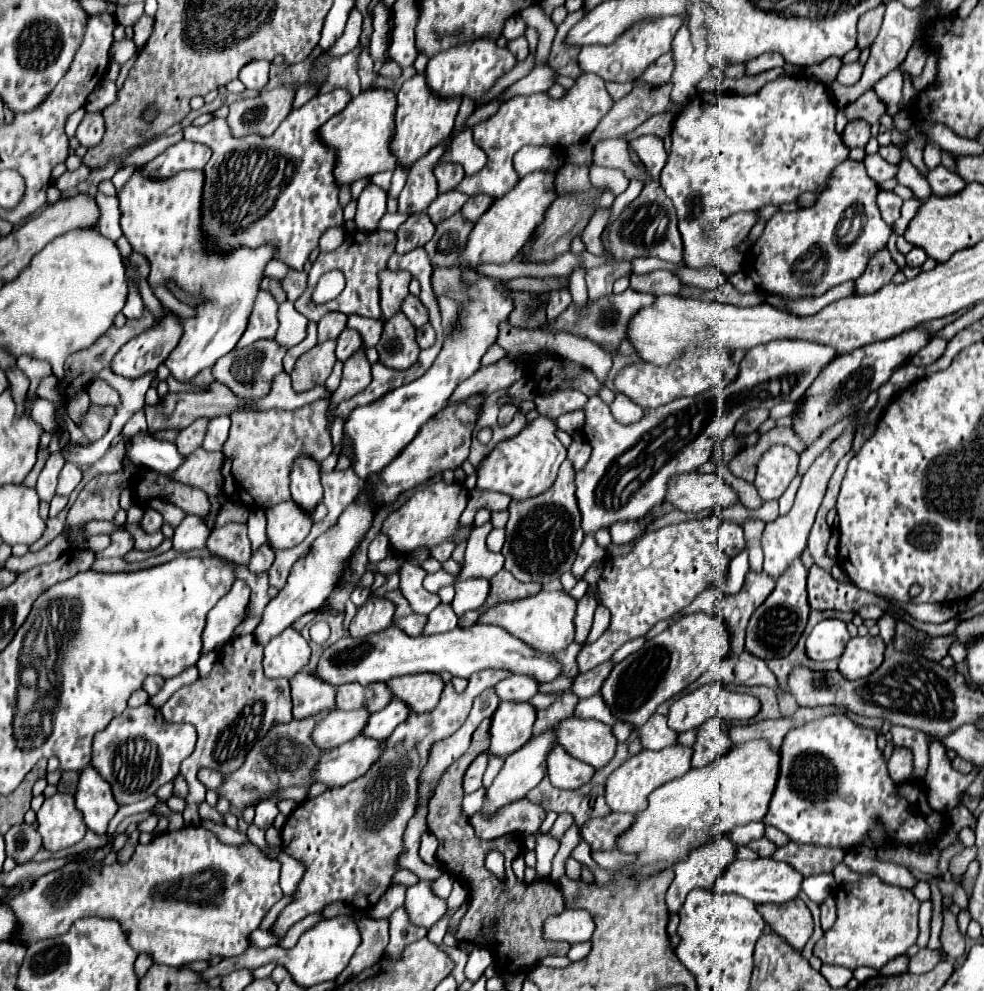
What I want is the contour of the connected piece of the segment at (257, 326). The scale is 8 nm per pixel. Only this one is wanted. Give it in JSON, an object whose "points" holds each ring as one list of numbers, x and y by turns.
{"points":[[261,290,255,298,255,306,249,316,249,326,247,326,245,334,241,336,241,340,237,342,235,350,245,348,245,346,249,346,257,340,263,340,263,338,267,338,267,340,273,338,279,328,277,308,279,308,279,304,273,300,273,296,269,292]]}

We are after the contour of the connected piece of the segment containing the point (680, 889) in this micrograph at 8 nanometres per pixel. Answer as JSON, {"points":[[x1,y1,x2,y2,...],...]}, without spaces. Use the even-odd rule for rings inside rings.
{"points":[[725,836,711,844,699,846,697,850,691,850,687,860,677,862,673,866,675,880,671,882,665,898,669,912,671,914,679,912,691,890,695,888,711,890,717,874,721,874,721,870,725,870,733,860,735,860,735,846]]}

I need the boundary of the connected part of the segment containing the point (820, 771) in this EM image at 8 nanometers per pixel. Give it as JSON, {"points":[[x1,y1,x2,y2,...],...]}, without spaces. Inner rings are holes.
{"points":[[837,714,813,720,787,734,781,746,781,772,777,788,763,822,781,830,789,836,789,840,797,844,823,844,841,848,851,848,867,840,869,830,879,826,879,822,887,834,887,840,895,840,901,844,935,840,945,828,945,816,941,812,935,812,927,804,925,788,919,782,899,786,891,782,887,764,875,742,875,732,869,728,855,726,849,718]]}

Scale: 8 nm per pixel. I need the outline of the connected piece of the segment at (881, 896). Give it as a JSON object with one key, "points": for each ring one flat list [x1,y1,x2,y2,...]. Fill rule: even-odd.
{"points":[[873,876,839,886,833,896,837,904,837,920,833,928,827,930,813,946,813,956,817,956,823,964,845,966,849,970,859,966,881,970,887,962,905,954,905,950,915,944,919,934,919,900,913,892,889,886]]}

